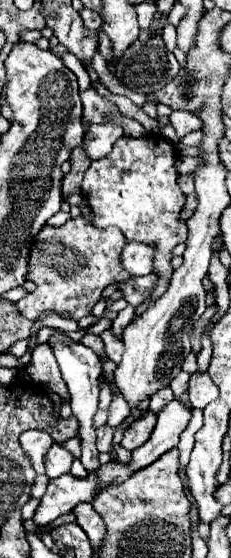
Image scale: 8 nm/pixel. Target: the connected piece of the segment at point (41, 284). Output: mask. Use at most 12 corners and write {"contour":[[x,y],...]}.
{"contour":[[84,216],[44,226],[30,248],[36,290],[16,302],[88,316],[104,288],[128,280],[120,228]]}

